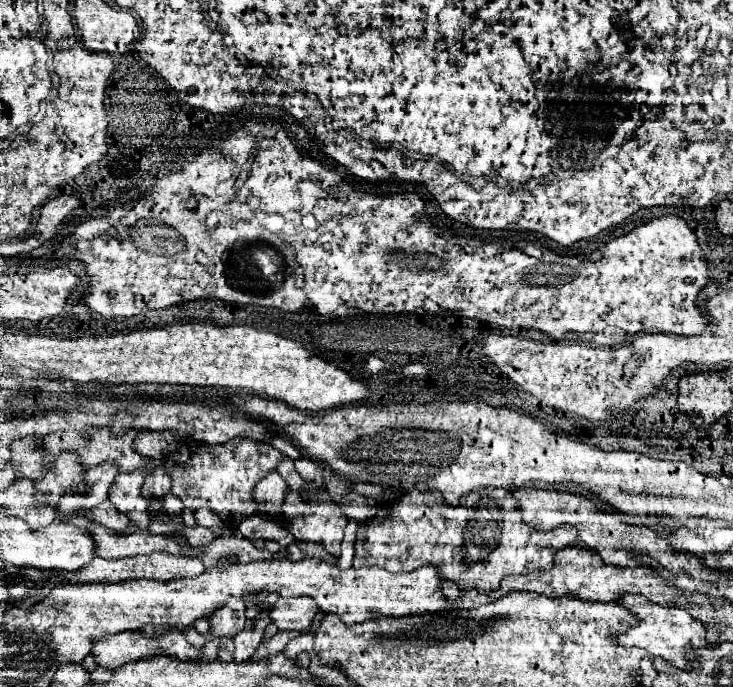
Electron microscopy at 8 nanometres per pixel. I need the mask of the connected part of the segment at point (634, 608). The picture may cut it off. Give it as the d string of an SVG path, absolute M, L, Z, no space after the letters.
M621 594L617 598L617 602L623 608L627 608L639 620L637 626L631 626L627 632L617 636L619 646L643 648L651 658L663 658L669 664L679 666L679 668L689 668L689 662L685 660L685 656L687 654L695 656L697 648L713 648L705 640L705 632L707 632L705 626L701 622L697 622L687 610L675 608L675 606L659 606L659 604L653 604L649 600L639 602L639 598L643 598L643 596L639 596L639 594Z

